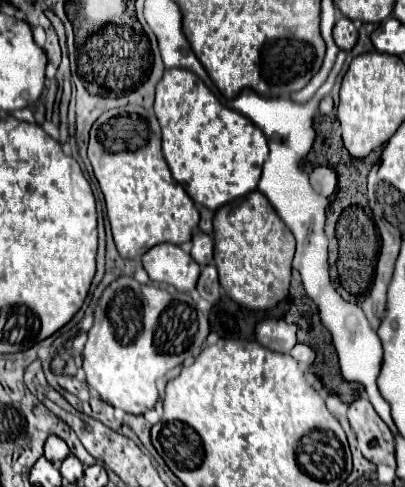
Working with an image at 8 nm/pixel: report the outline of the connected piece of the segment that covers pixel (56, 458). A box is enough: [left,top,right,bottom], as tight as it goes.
[44,435,70,465]

